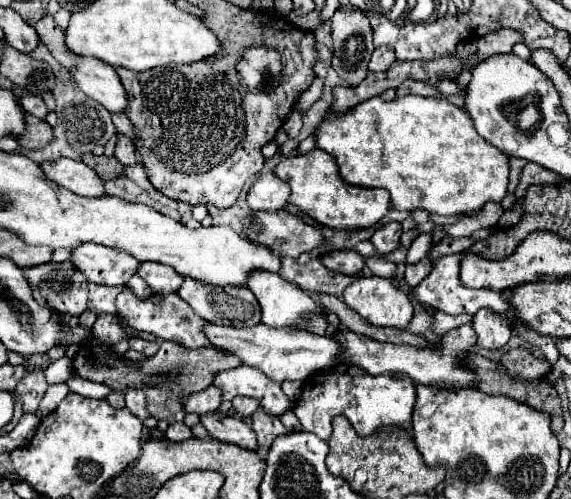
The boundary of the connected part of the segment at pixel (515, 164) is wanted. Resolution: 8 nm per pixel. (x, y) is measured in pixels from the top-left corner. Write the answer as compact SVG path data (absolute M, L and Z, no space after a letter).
M515 157L510 158L509 160L510 174L509 174L509 183L508 183L509 192L513 192L513 193L515 192L519 183L520 172L523 166L525 166L525 164L527 163L528 163L527 160L515 158Z

